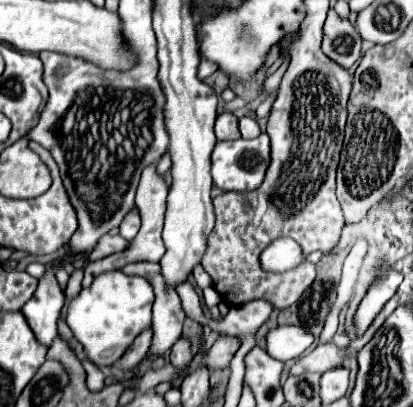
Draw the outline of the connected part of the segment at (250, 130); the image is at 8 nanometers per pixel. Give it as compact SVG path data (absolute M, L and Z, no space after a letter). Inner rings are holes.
M242 117L240 119L240 133L242 133L242 139L254 139L254 137L258 137L262 133L260 125L258 125L258 119Z

